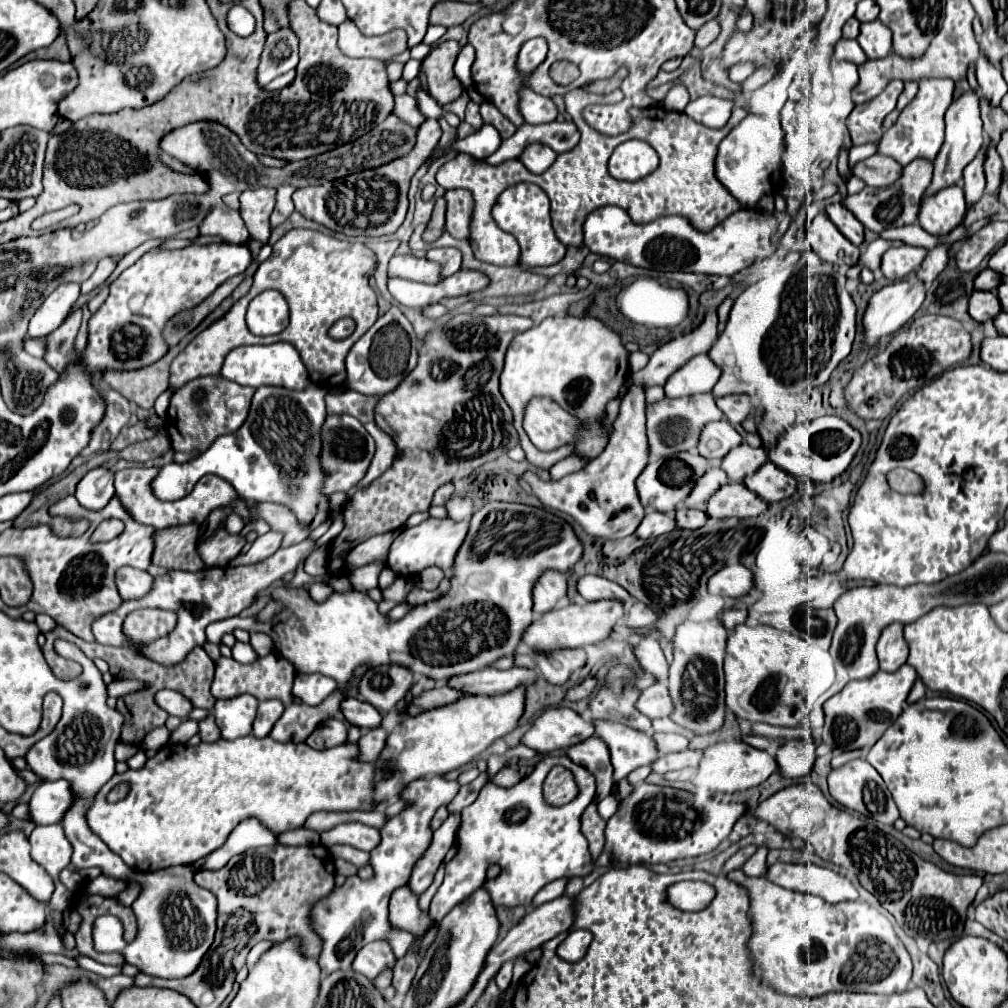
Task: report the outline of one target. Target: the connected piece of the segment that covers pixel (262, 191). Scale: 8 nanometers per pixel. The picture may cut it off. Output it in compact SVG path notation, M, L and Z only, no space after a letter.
M258 187L240 195L240 215L252 239L267 242L271 234L270 215L275 206L275 189Z

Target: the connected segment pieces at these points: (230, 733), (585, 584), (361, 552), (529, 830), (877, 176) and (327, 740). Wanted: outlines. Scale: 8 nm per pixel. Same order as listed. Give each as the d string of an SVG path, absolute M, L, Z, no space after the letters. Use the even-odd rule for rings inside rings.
M252 695L218 699L214 705L214 717L216 725L222 731L222 739L238 739L250 735L256 711L258 711L258 699Z
M586 575L578 581L578 593L586 599L586 601L596 601L596 599L620 599L622 603L630 605L634 603L634 597L628 595L628 591L624 587L620 587L618 583L598 577L598 575Z
M390 531L390 533L366 539L364 543L360 543L358 547L354 547L348 553L346 563L362 563L364 565L364 563L370 563L370 561L384 561L390 545L392 545L392 541L396 539L398 533L400 531Z
M544 757L536 763L534 771L512 787L500 787L488 781L478 799L462 809L462 825L460 825L460 851L456 855L456 863L468 867L446 867L444 883L432 899L430 913L418 908L418 898L408 887L398 887L390 899L390 923L394 927L402 927L410 933L418 933L420 937L432 927L432 923L440 923L456 903L462 903L472 891L484 885L494 907L526 907L532 909L534 895L554 879L560 877L582 877L592 871L592 859L588 851L588 841L580 831L580 815L594 801L596 795L596 779L584 767L572 763L568 757ZM562 765L574 773L574 781L578 785L578 795L566 807L550 807L542 799L542 783L552 767ZM490 863L498 863L502 867L496 879L486 879L486 869Z
M872 155L864 161L860 161L856 167L854 167L854 175L864 179L868 187L888 187L892 183L896 183L896 179L902 177L902 165L896 163L896 159L888 159L884 155Z
M328 719L318 727L316 735L324 739L324 747L336 747L348 741L348 725L342 719Z

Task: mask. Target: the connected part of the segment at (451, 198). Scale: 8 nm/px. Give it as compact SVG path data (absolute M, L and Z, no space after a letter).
M451 189L445 192L446 231L456 239L468 239L470 215L474 207L472 194L465 189Z

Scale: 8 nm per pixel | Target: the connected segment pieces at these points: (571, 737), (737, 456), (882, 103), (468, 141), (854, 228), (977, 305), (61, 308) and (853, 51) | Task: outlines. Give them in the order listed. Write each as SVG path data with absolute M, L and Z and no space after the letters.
M546 709L522 737L522 743L540 751L550 753L582 743L594 735L594 727L582 715L572 709Z
M742 443L740 447L732 449L724 459L722 459L722 469L728 473L728 479L734 483L744 483L744 479L748 475L752 475L752 471L756 471L756 467L762 467L768 461L766 449L752 449L748 443Z
M890 81L888 87L876 99L860 105L860 123L850 125L850 137L854 145L876 143L882 137L884 117L896 107L896 101L902 91L902 81Z
M482 125L480 131L468 135L466 139L456 139L452 143L452 149L456 151L466 151L474 157L486 159L488 155L492 155L496 151L496 147L500 147L502 137L498 133L498 129L494 129L492 125Z
M836 203L836 205L830 205L826 209L830 221L842 231L844 237L848 237L854 245L862 245L864 243L864 227L862 223L848 211L842 207L842 203Z
M974 291L970 297L970 307L968 313L978 321L992 321L998 313L1000 313L1000 301L996 299L994 293L986 293L986 291Z
M66 283L48 295L48 299L36 309L30 319L28 335L30 337L46 337L54 329L58 329L64 319L70 315L76 299L80 297L80 285Z
M840 39L834 47L834 55L832 55L832 61L852 61L856 65L864 63L866 61L866 55L864 51L860 49L858 41L850 41L850 39Z

